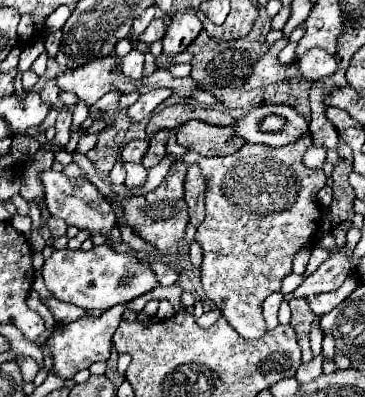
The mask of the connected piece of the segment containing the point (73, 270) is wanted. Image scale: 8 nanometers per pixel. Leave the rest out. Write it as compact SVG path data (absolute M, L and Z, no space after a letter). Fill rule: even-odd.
M93 246L91 250L53 250L51 258L45 260L43 266L43 278L47 290L69 304L75 304L79 308L91 310L109 310L117 304L127 304L137 296L143 296L145 292L159 286L157 276L153 276L153 270L149 262L137 258L135 254L123 254L117 252L113 246Z

